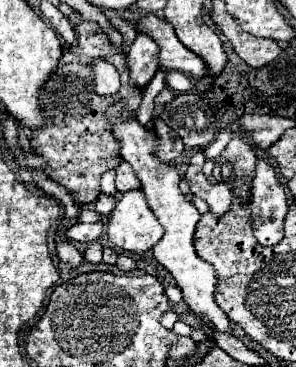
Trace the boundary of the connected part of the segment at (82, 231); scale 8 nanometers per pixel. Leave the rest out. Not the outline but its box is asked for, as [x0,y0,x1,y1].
[67,222,103,242]

